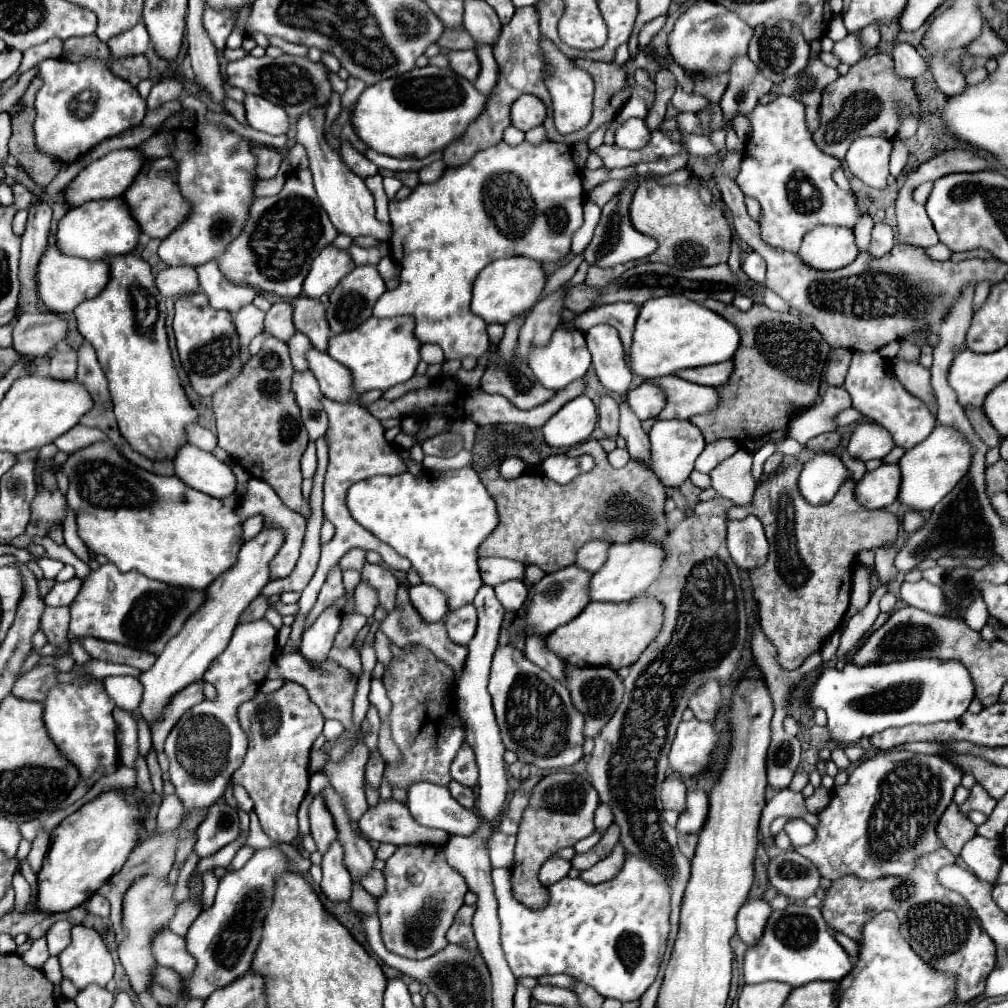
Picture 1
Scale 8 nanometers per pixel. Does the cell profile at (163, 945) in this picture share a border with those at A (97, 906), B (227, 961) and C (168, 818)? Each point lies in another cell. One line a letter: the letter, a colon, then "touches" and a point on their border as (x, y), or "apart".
A: apart
B: touches (192, 956)
C: apart

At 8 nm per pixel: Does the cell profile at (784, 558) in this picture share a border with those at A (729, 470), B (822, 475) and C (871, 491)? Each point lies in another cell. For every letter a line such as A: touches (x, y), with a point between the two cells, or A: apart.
A: touches (752, 497)
B: touches (806, 499)
C: touches (862, 503)

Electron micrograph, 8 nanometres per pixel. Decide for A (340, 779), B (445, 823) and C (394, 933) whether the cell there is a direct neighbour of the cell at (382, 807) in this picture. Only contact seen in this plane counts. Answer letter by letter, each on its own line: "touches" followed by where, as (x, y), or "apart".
A: touches (362, 815)
B: touches (422, 823)
C: touches (420, 843)

